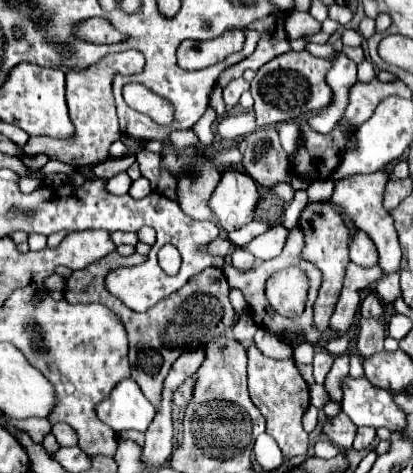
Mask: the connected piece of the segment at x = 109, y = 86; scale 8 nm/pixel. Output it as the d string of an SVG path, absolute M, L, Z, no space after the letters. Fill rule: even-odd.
M127 50L119 54L109 54L101 58L87 70L71 70L67 72L67 104L69 116L75 124L75 138L57 140L57 138L29 138L25 152L27 154L47 154L51 160L59 160L69 166L89 168L103 160L107 160L109 146L121 138L121 130L117 124L115 98L113 98L113 78L117 74L132 75L143 71L145 58L137 50Z

